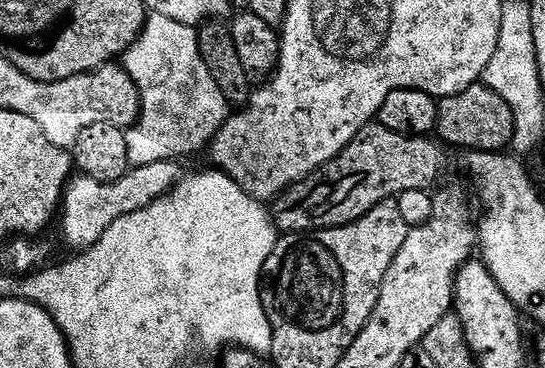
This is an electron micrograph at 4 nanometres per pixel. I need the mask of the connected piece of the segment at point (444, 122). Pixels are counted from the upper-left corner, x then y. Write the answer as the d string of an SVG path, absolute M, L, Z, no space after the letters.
M476 85L465 89L460 95L439 99L437 135L444 144L452 143L455 147L467 147L471 151L503 153L515 142L515 113L492 87Z

